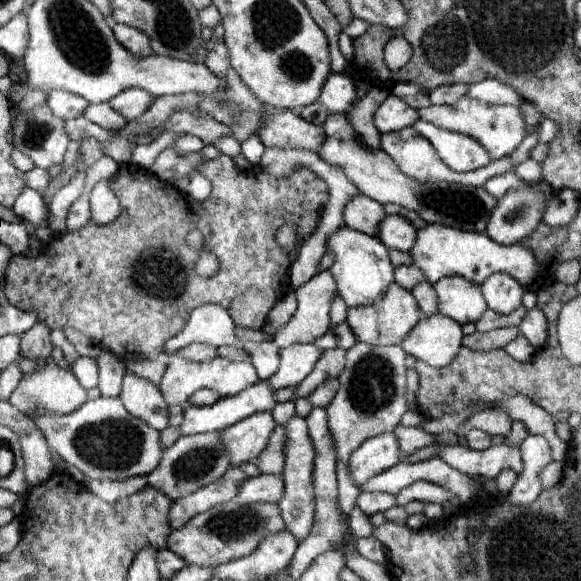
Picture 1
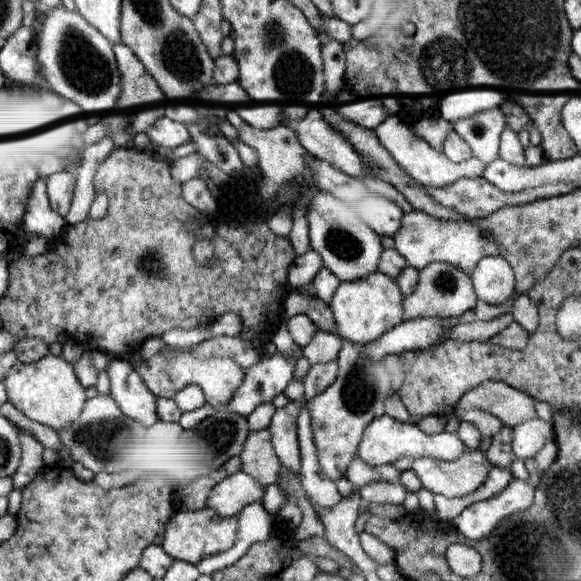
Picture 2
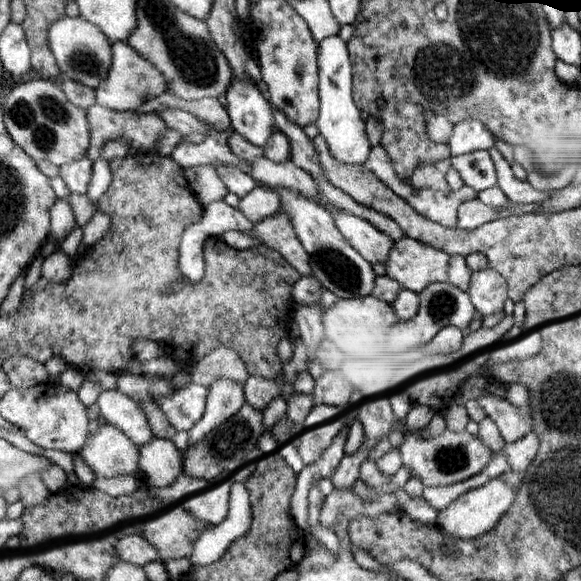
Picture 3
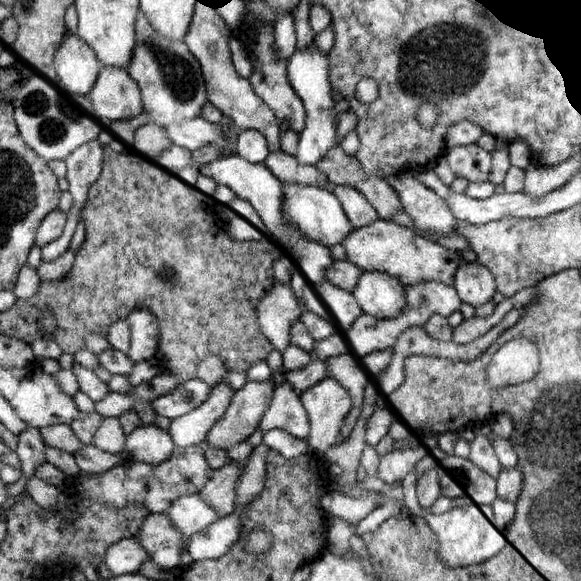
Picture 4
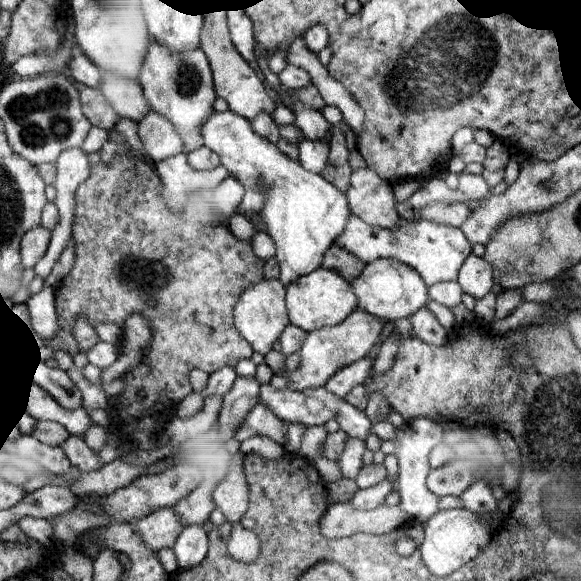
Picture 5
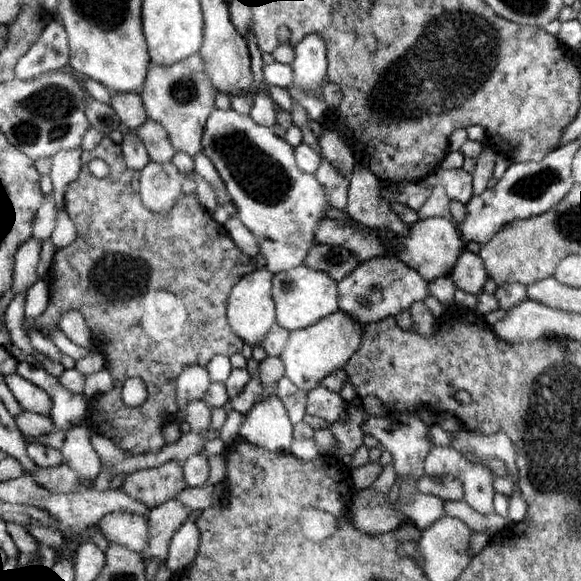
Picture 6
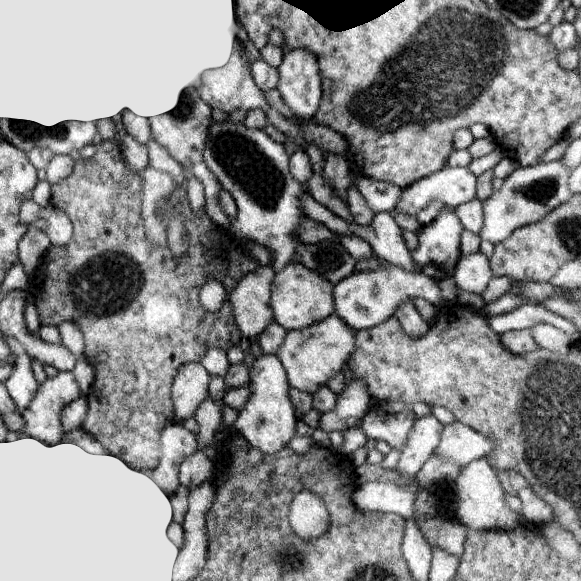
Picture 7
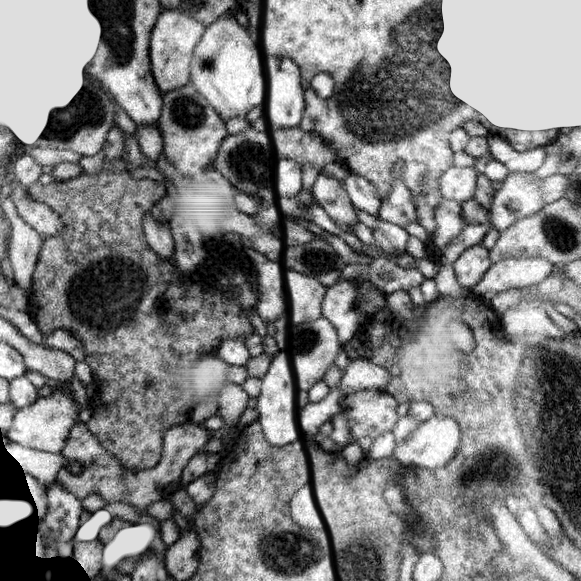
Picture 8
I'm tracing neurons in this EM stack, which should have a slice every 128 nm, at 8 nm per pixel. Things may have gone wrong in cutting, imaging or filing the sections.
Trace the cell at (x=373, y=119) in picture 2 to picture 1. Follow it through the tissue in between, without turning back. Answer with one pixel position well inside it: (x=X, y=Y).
(x=395, y=115)

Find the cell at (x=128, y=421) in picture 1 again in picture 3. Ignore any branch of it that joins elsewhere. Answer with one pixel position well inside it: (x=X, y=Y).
(x=109, y=452)

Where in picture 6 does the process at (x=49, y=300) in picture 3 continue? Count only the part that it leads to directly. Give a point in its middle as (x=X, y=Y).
(x=154, y=287)

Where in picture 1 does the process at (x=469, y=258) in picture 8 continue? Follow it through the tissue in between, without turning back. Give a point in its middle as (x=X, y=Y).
(x=503, y=294)

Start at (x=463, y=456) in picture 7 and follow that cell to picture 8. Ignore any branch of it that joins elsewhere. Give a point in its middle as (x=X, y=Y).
(x=432, y=445)

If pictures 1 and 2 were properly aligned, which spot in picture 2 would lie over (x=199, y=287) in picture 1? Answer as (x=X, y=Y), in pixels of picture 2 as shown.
(x=198, y=277)

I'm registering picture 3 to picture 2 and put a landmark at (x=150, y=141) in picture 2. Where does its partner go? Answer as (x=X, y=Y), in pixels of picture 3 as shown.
(x=162, y=155)

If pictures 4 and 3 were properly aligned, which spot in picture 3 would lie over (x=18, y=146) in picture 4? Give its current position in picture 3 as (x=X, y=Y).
(x=9, y=150)

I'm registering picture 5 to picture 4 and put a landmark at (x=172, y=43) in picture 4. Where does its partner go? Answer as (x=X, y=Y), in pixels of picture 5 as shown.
(x=180, y=34)

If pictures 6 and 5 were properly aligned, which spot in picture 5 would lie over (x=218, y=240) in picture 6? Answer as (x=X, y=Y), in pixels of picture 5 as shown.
(x=225, y=241)

